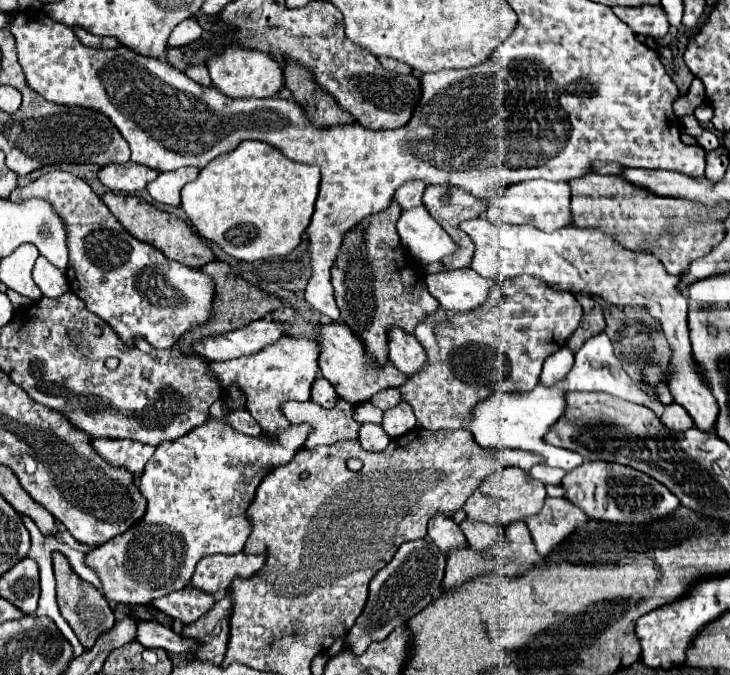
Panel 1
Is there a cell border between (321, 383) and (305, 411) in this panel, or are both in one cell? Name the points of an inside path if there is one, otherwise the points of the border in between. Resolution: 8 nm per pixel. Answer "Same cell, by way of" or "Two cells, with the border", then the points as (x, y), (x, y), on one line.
Two cells, with the border (310, 400), (319, 404), (322, 408), (332, 409), (336, 407), (339, 399)

